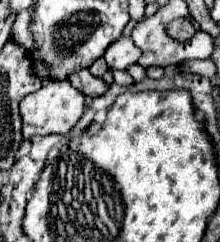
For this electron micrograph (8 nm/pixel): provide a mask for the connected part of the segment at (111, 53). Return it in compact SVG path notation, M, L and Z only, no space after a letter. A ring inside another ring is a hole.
M122 36L116 42L112 42L106 48L104 60L108 62L108 68L118 68L118 70L126 70L128 66L136 64L140 58L140 50L134 46L132 36Z

